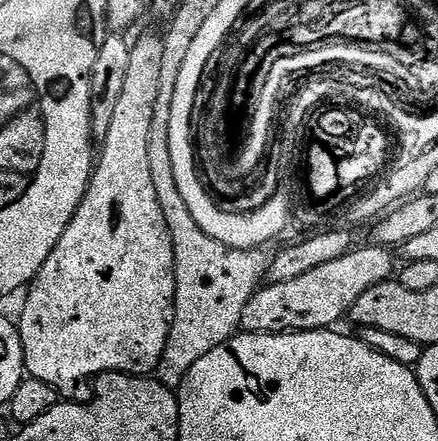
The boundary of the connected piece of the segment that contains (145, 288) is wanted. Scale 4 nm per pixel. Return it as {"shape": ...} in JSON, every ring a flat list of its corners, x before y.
{"shape":[[158,34,144,35,137,43,131,44,130,69,126,69,126,81,122,88,122,97,118,97,118,106,114,108,114,118,110,121,110,133,102,141,98,151,98,162,95,164,92,180,88,183,88,192,84,194,84,200,78,205,70,225,66,225,66,233,54,245,50,257,42,265,42,269,32,280,27,288,28,296,24,299,24,308,20,311,18,326,20,340,24,346,24,365,27,374,38,381,46,381,56,390,57,396,68,401,78,403,89,402,90,383,105,371,122,371,126,375,151,376,156,366,162,361,162,353,166,349,166,341,170,337,170,329,174,321,174,309,176,308,176,258,174,257,174,245,172,234,166,225,166,217,162,213,162,205,158,205,158,192,154,189,154,180,150,178,150,153,146,148,150,146,150,125,154,122,154,105,158,100,158,77,162,70,163,38]]}

